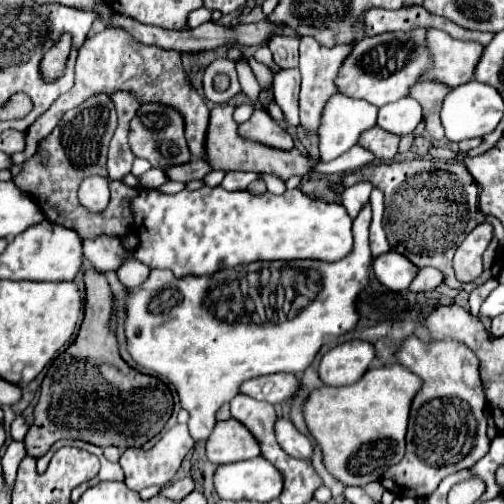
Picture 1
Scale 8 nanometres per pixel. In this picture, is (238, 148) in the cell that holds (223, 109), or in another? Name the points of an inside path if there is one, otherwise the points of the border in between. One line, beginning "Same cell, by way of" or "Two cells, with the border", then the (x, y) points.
Same cell, by way of (228, 130)

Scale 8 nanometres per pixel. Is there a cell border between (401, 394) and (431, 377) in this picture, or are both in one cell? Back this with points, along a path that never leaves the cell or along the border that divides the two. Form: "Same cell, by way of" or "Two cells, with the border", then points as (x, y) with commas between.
Two cells, with the border (405, 449), (410, 406), (414, 396), (420, 391), (421, 378), (411, 370), (408, 370), (403, 364), (394, 362)

